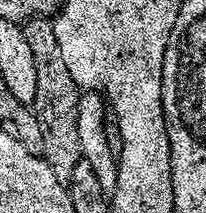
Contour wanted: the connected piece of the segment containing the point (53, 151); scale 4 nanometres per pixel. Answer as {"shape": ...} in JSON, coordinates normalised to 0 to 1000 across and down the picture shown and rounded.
{"shape":[[[136,80],[107,103],[121,202],[160,239],[160,315],[180,315],[180,446],[160,526],[199,596],[204,742],[238,765],[257,822],[296,854],[330,854],[354,822],[354,784],[393,751],[393,671],[374,653],[374,484],[393,423],[354,352],[296,282],[296,221],[277,221],[277,164],[248,80]]]}

